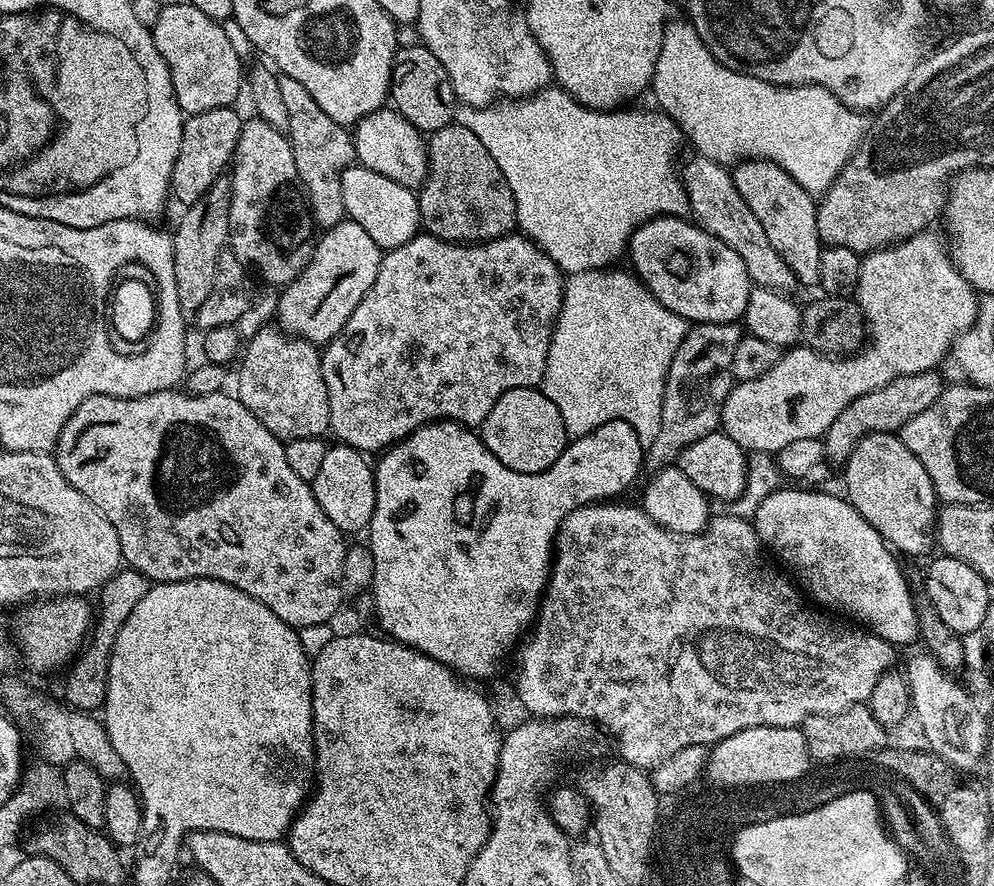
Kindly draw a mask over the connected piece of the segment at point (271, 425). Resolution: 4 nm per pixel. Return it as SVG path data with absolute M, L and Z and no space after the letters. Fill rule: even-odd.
M276 326L264 328L243 349L235 395L280 440L323 437L330 428L330 402L320 369L321 355L321 349L309 340L289 336Z

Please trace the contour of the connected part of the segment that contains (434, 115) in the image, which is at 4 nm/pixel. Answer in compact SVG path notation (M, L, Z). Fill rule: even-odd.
M415 43L409 48L401 47L396 53L392 64L390 100L406 122L413 124L422 134L431 134L455 121L458 101L450 74L446 74L446 66L442 66L442 62L438 62L423 43Z

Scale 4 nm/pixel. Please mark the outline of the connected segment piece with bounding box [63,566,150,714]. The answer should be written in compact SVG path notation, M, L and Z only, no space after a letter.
M124 566L98 589L100 608L98 604L94 612L94 623L90 629L90 635L76 659L67 669L68 677L64 680L65 698L63 699L70 702L73 709L89 714L99 713L103 709L110 658L114 650L114 642L118 638L118 630L122 630L122 622L130 618L130 610L134 610L134 606L138 606L138 602L146 598L149 587L150 581L141 572Z

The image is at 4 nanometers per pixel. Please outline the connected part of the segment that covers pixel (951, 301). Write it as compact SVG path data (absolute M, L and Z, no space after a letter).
M925 230L919 232L917 236L910 237L908 240L901 240L898 244L890 244L879 248L877 252L867 253L860 262L858 286L854 293L854 299L860 305L860 311L866 325L866 343L863 349L855 354L839 358L823 355L807 346L793 346L787 349L781 355L780 361L766 374L762 374L762 378L750 378L749 380L733 383L731 390L728 391L728 397L724 399L724 404L720 408L720 428L722 431L730 438L734 438L734 442L738 442L738 446L742 446L745 453L774 454L778 450L782 450L782 446L786 446L789 442L795 442L795 440L801 438L823 437L824 433L827 432L830 425L834 422L834 418L838 418L838 414L842 414L842 410L846 410L846 406L850 406L850 402L854 402L854 398L862 398L862 394L870 394L870 390L878 390L882 386L894 382L894 378L899 376L909 376L910 374L930 372L937 369L940 366L938 364L943 362L944 356L946 360L946 357L951 353L952 344L956 341L956 337L960 333L965 332L976 320L976 309L978 307L978 293L976 289L970 286L970 282L966 282L966 278L962 278L962 274L957 270L956 265L952 263L952 258L945 241L941 240L932 233L932 230Z

